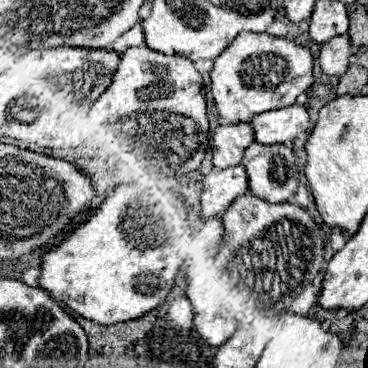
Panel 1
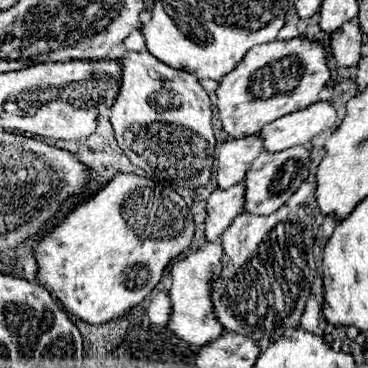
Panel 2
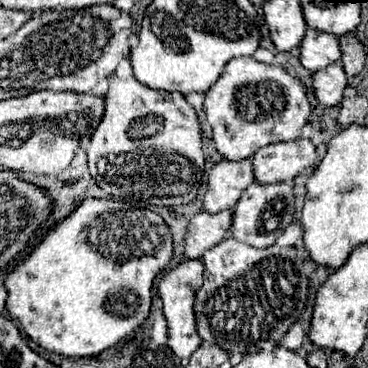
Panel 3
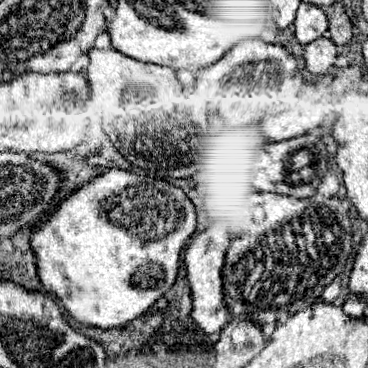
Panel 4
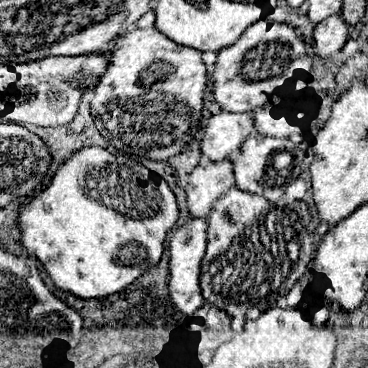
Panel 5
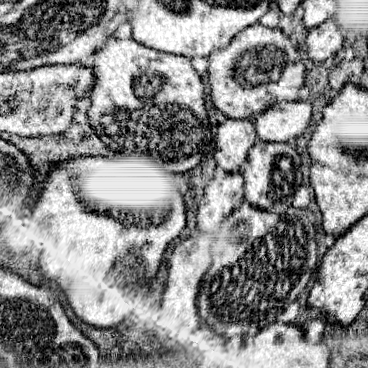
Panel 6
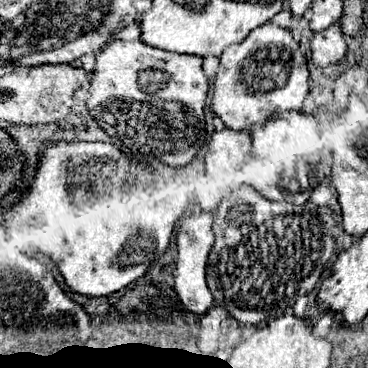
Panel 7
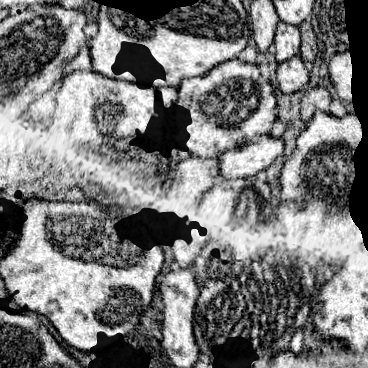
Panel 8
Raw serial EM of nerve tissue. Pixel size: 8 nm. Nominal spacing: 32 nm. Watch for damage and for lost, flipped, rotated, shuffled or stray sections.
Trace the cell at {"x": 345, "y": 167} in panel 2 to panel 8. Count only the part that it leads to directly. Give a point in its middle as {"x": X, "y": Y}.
{"x": 339, "y": 184}

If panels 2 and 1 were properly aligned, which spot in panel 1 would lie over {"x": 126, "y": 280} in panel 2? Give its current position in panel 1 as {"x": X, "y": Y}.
{"x": 134, "y": 286}

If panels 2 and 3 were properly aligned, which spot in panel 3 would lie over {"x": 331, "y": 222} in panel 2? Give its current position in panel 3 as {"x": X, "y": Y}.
{"x": 327, "y": 267}

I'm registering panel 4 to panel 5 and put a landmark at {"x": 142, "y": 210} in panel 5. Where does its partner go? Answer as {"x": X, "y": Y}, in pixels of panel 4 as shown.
{"x": 160, "y": 227}

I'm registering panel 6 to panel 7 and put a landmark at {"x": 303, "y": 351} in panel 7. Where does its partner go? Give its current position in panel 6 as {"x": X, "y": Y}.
{"x": 295, "y": 362}

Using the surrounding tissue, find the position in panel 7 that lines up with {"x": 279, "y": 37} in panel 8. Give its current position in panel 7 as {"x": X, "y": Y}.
{"x": 316, "y": 5}

